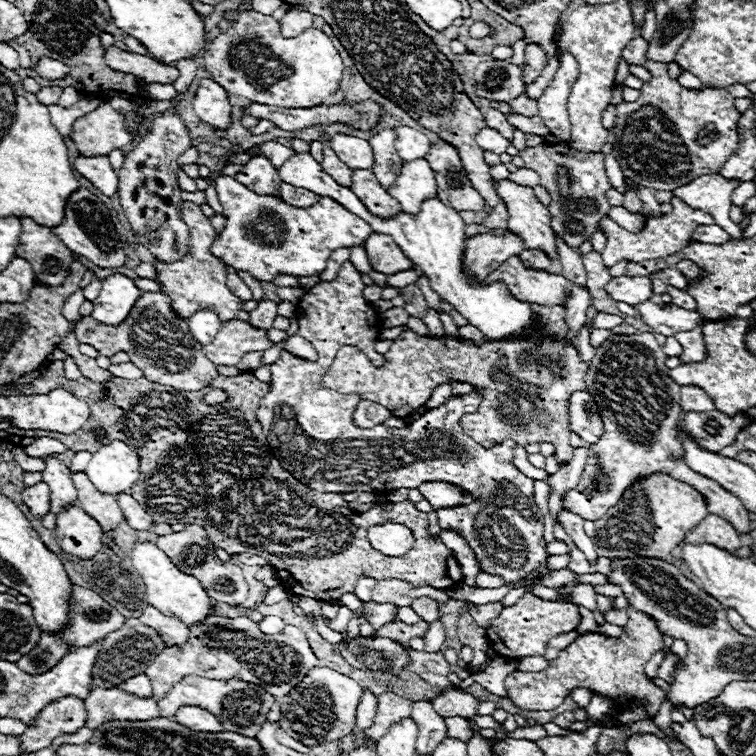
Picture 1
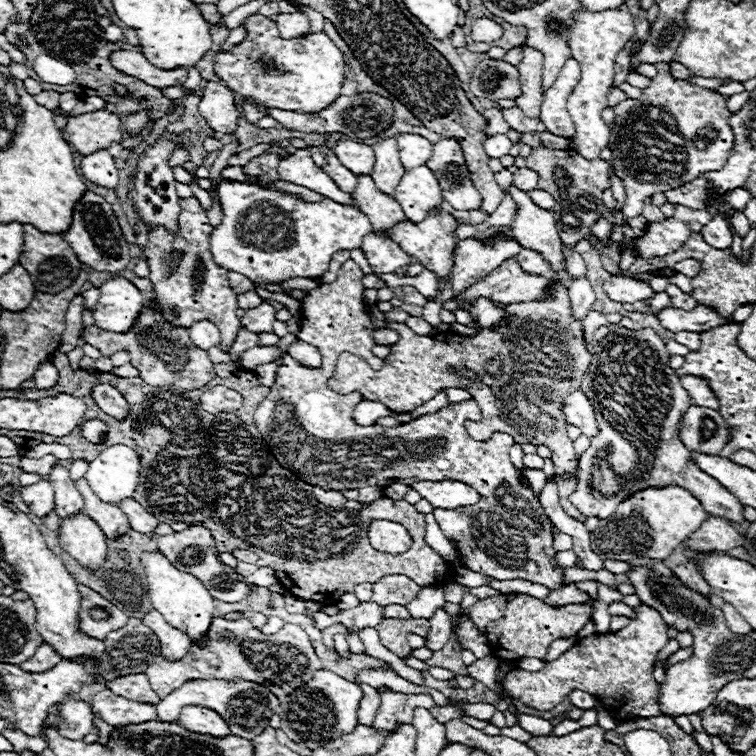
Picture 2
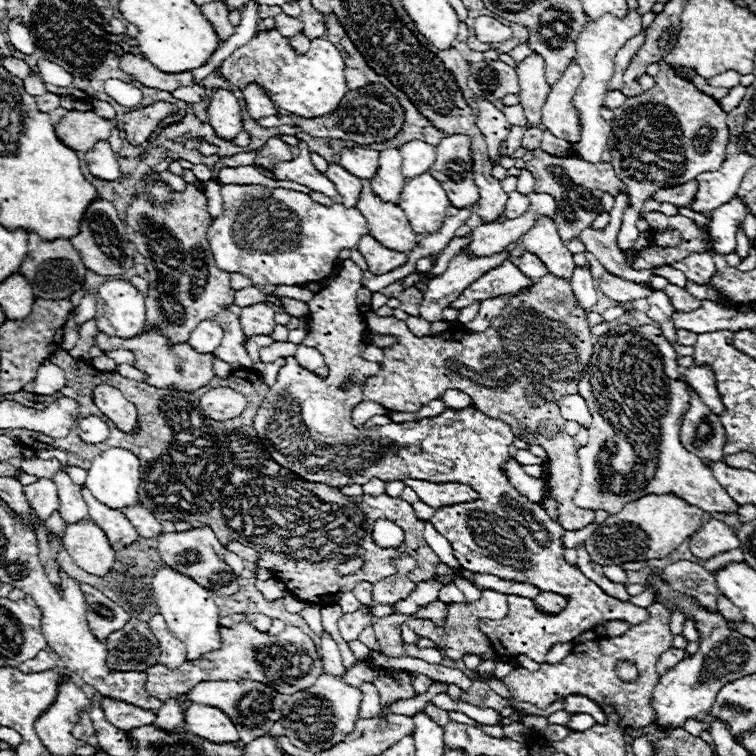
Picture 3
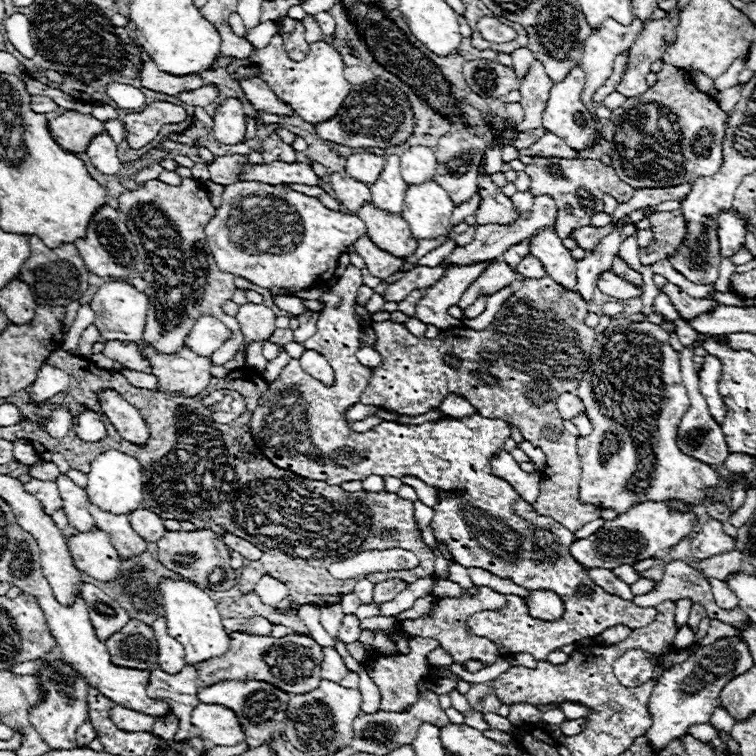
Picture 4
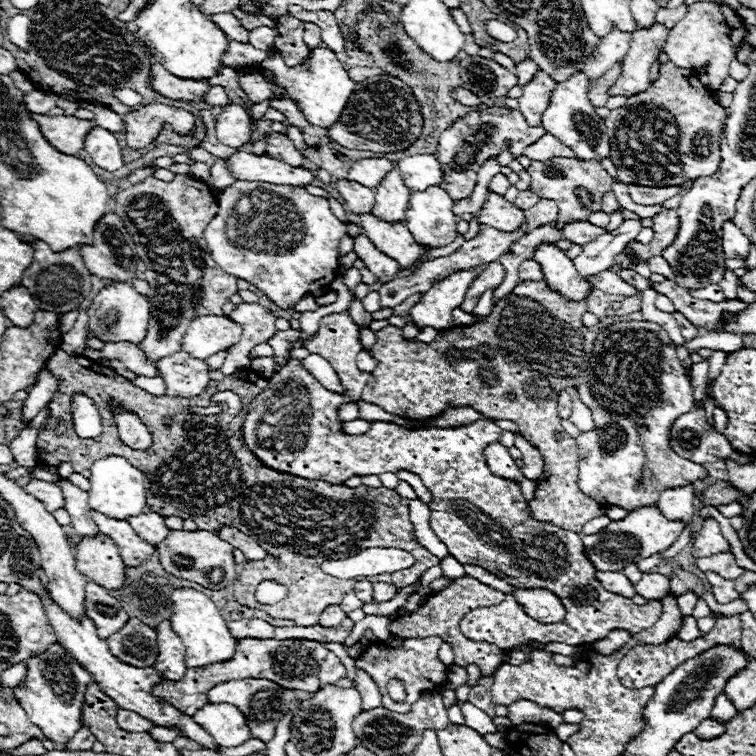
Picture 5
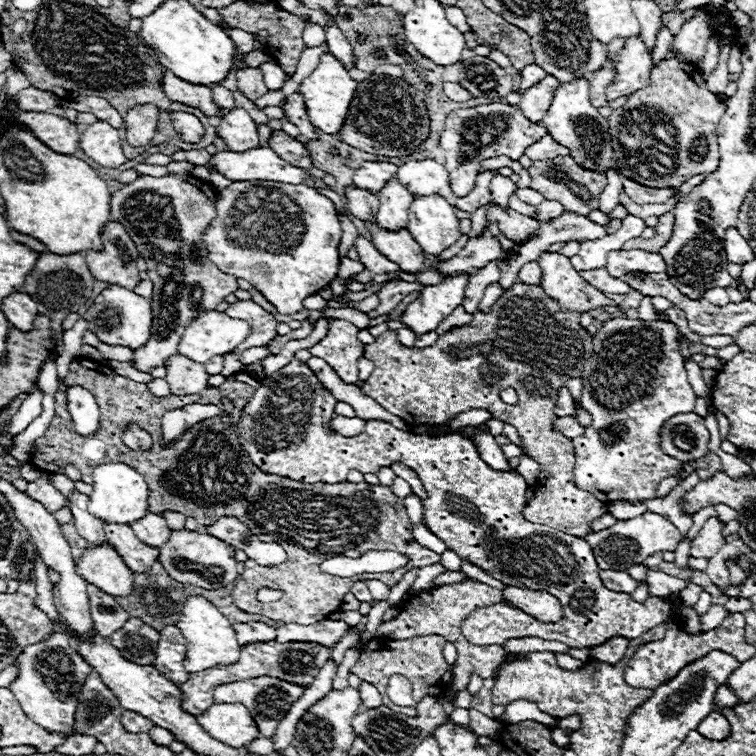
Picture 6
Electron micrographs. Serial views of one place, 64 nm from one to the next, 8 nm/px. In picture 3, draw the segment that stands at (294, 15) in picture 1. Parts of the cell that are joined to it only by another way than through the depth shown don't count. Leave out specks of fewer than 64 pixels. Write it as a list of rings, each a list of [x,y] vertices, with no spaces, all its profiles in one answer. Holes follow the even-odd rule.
[[[278,14],[274,20],[276,20],[276,30],[284,38],[290,38],[290,36],[298,34],[304,28],[304,24],[302,24],[300,18],[292,18],[292,16],[286,16],[286,14]]]

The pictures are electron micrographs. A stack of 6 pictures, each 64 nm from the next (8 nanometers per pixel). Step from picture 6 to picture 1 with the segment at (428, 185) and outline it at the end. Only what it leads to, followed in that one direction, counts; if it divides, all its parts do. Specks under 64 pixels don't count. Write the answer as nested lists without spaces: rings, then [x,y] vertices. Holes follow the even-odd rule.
[[[400,126],[394,132],[396,132],[396,150],[400,152],[400,158],[404,162],[426,158],[432,142],[422,132],[412,130],[408,126]]]

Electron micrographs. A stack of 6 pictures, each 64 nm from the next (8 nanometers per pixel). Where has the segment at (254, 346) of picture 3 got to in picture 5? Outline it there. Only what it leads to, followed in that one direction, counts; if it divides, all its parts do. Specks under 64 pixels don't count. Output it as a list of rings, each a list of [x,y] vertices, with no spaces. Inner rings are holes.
[[[256,358],[256,360],[250,362],[250,366],[252,366],[252,370],[254,370],[256,374],[264,376],[266,380],[276,372],[276,370],[274,370],[274,366],[276,366],[274,358]]]

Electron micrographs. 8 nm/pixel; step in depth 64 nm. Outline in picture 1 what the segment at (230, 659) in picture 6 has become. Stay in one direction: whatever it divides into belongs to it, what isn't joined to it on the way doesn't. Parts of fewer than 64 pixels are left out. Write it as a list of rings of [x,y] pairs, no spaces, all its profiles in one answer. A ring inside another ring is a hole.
[[[150,542],[136,544],[136,548],[132,550],[132,564],[136,566],[138,574],[144,580],[148,604],[154,606],[156,610],[164,612],[164,616],[178,618],[186,626],[200,624],[200,622],[204,622],[208,618],[208,614],[210,614],[210,596],[206,594],[202,584],[194,576],[180,572],[170,562],[170,558],[162,550],[158,550],[154,544],[150,544]]]

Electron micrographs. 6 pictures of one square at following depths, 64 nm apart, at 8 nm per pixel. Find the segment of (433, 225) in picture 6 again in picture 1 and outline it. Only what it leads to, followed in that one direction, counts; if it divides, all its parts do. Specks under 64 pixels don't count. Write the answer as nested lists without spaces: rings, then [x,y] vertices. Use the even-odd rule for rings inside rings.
[[[426,160],[404,162],[402,172],[396,178],[392,190],[388,190],[402,206],[406,214],[418,214],[424,200],[438,198],[438,186],[432,168]]]

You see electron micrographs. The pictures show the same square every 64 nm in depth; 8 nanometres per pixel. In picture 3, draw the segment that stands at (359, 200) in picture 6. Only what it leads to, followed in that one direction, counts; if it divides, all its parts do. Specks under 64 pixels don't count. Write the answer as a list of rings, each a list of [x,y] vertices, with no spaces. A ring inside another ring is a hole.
[[[330,166],[326,170],[326,176],[336,186],[338,194],[340,194],[340,202],[346,208],[356,208],[356,204],[362,196],[362,182],[356,176],[352,176],[350,172],[346,172],[342,166]]]

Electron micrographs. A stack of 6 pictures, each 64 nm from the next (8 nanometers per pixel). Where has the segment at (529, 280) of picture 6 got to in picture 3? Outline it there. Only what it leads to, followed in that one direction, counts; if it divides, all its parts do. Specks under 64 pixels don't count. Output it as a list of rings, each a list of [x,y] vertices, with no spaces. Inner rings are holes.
[[[524,252],[524,256],[520,260],[514,260],[514,264],[520,268],[520,272],[524,276],[528,276],[532,280],[538,280],[538,278],[542,278],[542,276],[548,274],[548,268],[532,252]]]

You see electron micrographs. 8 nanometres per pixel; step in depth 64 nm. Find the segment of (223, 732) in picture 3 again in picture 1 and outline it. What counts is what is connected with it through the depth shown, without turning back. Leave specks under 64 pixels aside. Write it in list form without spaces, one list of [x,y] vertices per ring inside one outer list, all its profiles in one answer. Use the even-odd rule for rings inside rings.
[[[184,706],[176,712],[174,720],[178,724],[184,724],[186,728],[192,728],[196,732],[224,732],[222,724],[216,716],[212,716],[208,710],[198,706]]]

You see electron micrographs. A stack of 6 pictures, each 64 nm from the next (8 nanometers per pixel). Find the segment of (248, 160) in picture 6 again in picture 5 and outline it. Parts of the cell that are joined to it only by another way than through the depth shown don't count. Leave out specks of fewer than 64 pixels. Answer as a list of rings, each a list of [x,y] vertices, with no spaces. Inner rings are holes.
[[[244,150],[226,158],[226,166],[236,180],[252,180],[252,182],[256,180],[256,182],[290,184],[290,186],[304,186],[314,180],[312,172],[306,168],[294,168],[284,164],[282,160],[270,158],[268,154],[256,156]]]

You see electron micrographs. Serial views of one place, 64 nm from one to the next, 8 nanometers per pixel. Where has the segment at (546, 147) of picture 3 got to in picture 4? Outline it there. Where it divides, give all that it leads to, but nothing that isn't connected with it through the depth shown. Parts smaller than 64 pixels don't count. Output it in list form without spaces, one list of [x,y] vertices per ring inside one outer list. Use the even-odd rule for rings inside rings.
[[[547,132],[535,144],[519,151],[520,156],[539,157],[558,157],[558,158],[577,158],[578,152],[572,150],[568,144],[564,144],[564,140],[560,140],[558,136]]]

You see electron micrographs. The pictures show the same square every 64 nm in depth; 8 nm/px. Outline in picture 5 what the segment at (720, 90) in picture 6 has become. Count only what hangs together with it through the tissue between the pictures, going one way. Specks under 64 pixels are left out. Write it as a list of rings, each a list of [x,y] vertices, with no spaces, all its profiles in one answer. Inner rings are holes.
[[[698,2],[692,4],[686,16],[674,26],[674,30],[670,30],[664,54],[668,54],[668,58],[680,68],[700,68],[708,64],[710,88],[720,90],[724,78],[728,76],[728,64],[732,62],[738,46],[742,44],[744,34],[746,28],[730,6],[718,2]]]

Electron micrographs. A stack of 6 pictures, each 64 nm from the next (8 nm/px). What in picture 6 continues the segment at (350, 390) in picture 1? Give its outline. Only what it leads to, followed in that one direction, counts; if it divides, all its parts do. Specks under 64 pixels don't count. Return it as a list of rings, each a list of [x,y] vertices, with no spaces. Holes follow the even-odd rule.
[[[518,282],[498,298],[498,302],[492,306],[490,312],[474,312],[474,320],[470,324],[462,328],[452,328],[450,332],[440,336],[434,346],[404,348],[398,344],[396,332],[392,330],[386,330],[372,344],[366,344],[364,356],[372,360],[376,368],[368,378],[368,382],[364,384],[362,392],[366,396],[372,396],[388,412],[392,412],[394,416],[402,418],[408,424],[438,426],[454,420],[460,412],[466,412],[470,408],[490,408],[494,418],[510,422],[520,432],[522,448],[532,460],[540,464],[542,470],[534,486],[534,500],[524,506],[522,516],[528,522],[538,522],[556,528],[564,534],[584,538],[592,532],[590,524],[596,518],[600,518],[604,512],[608,512],[608,508],[604,502],[596,500],[590,492],[576,488],[574,484],[576,460],[574,460],[572,440],[562,436],[560,432],[552,432],[552,418],[556,418],[554,404],[558,390],[566,386],[570,378],[582,374],[586,358],[592,356],[592,336],[580,326],[578,318],[580,314],[576,312],[560,310],[560,306],[554,300],[544,296],[544,290],[540,286],[528,286]],[[462,354],[472,354],[472,356],[462,358]],[[550,366],[560,366],[560,372],[552,370]],[[506,388],[514,388],[518,394],[518,402],[512,406],[500,402],[500,392]]]

